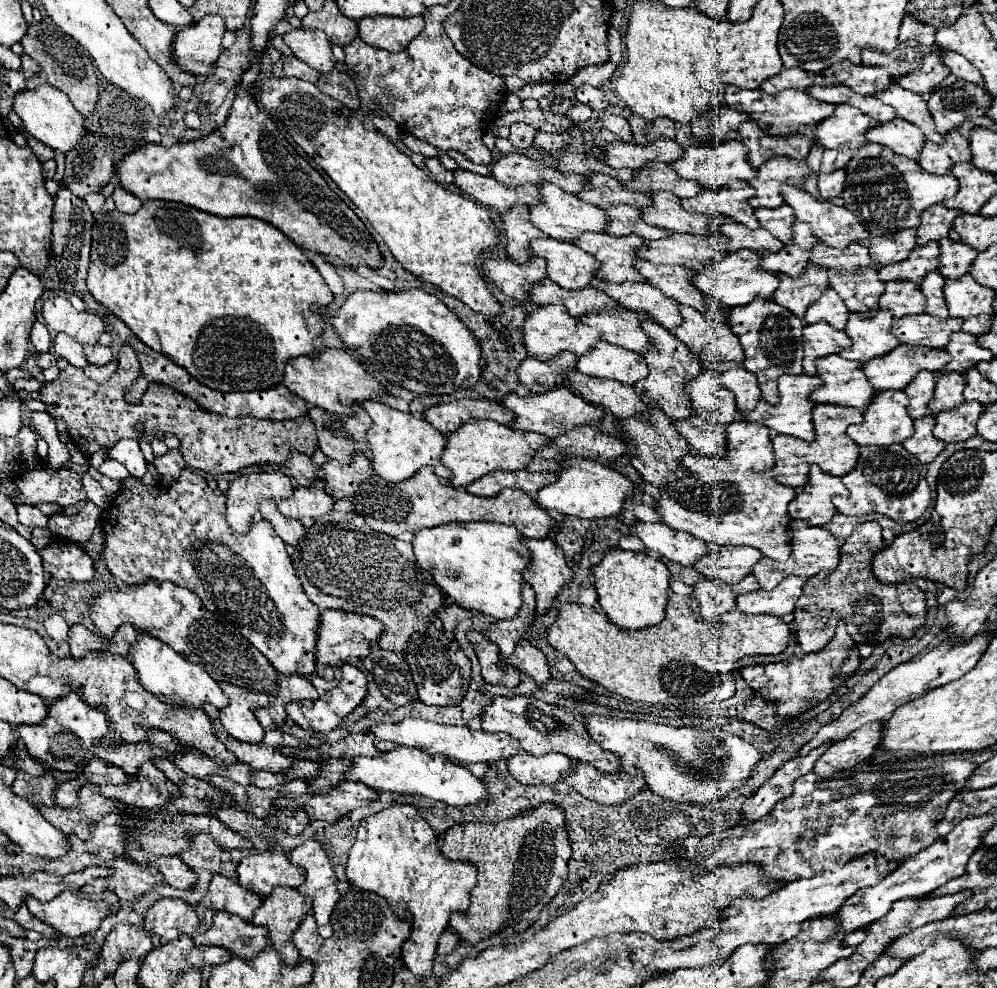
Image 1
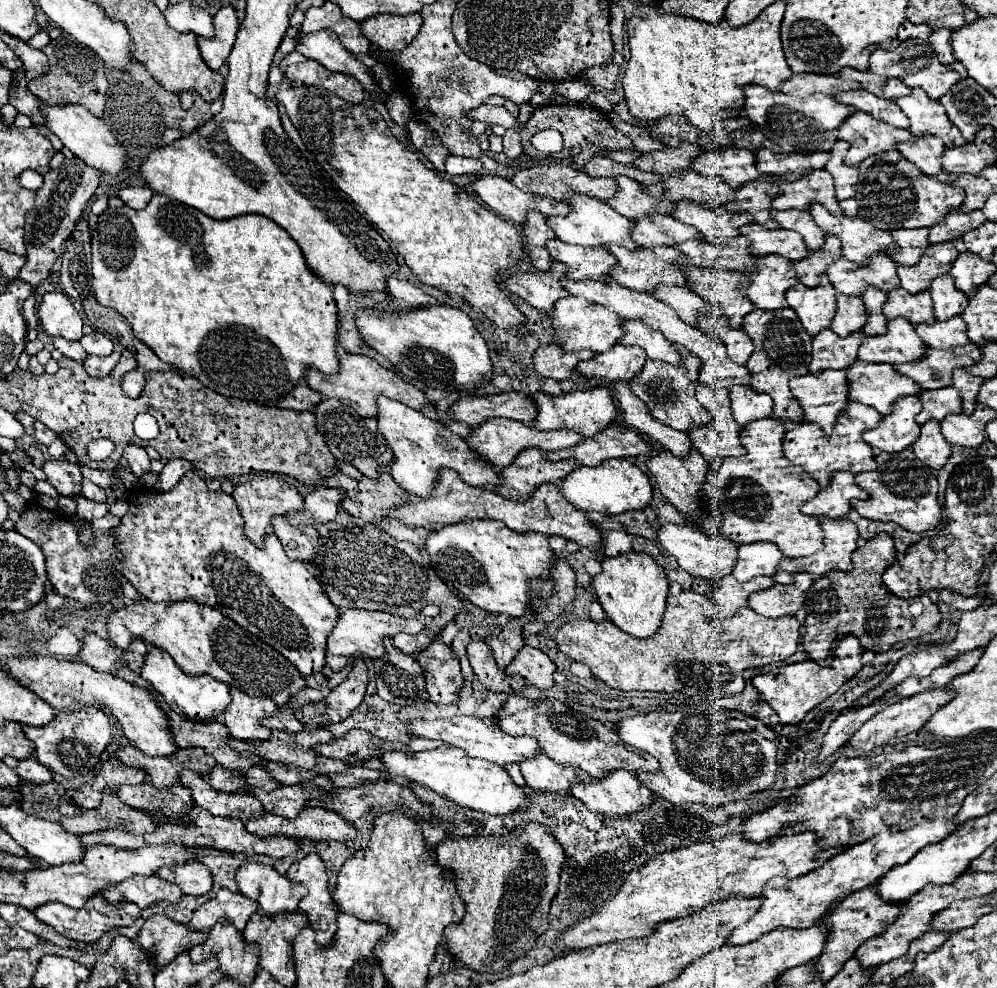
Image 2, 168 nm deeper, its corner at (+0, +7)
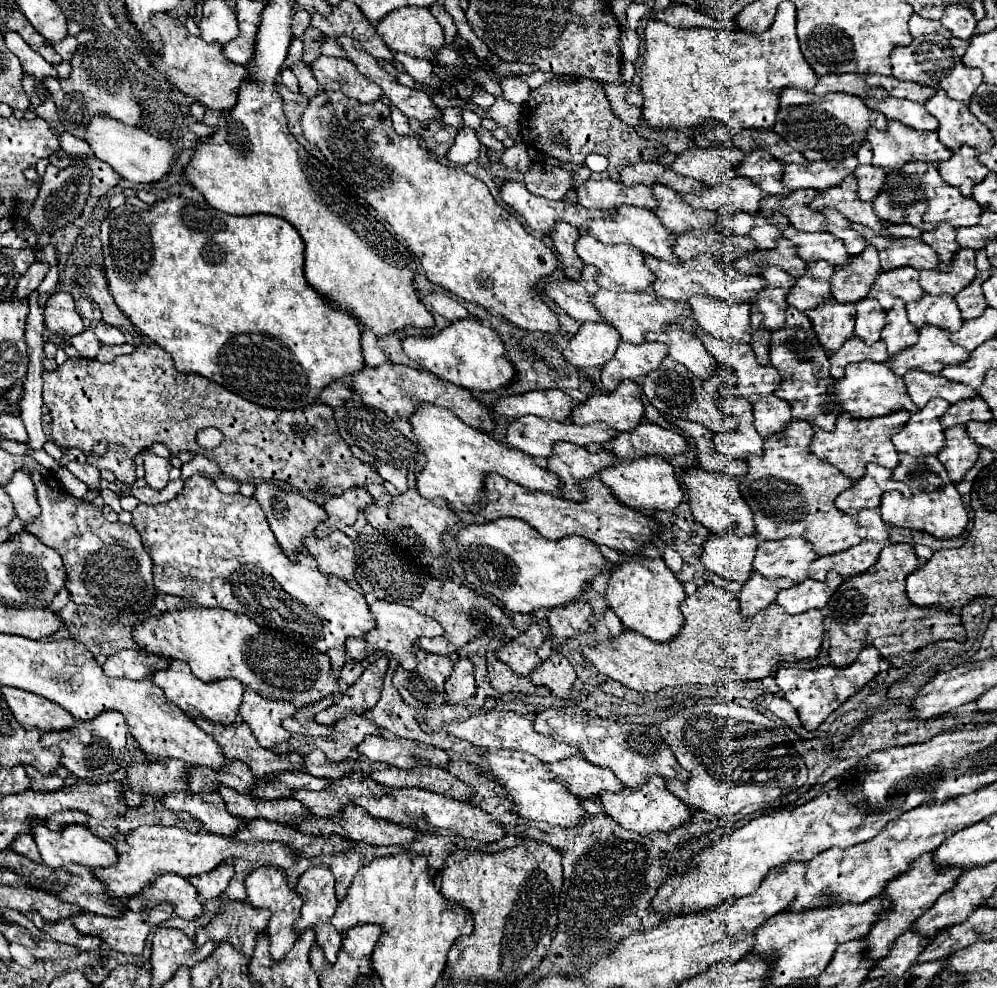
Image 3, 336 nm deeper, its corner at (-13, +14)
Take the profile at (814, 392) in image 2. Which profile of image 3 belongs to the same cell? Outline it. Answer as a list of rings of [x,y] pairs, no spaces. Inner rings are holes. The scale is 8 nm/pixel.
[[[862,361],[846,367],[846,377],[838,379],[834,385],[834,397],[854,417],[882,417],[884,413],[896,413],[896,409],[904,409],[914,413],[916,405],[912,405],[912,399],[908,397],[908,391],[904,389],[902,377],[892,373],[888,365],[884,363],[872,363]]]

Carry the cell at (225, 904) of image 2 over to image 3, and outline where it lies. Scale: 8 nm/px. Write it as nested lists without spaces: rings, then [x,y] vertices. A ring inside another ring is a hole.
[[[228,901],[228,909],[214,917],[212,923],[196,933],[194,945],[204,945],[206,941],[230,943],[236,951],[244,953],[248,959],[254,953],[256,937],[268,927],[268,911],[254,909],[252,905],[242,905]]]

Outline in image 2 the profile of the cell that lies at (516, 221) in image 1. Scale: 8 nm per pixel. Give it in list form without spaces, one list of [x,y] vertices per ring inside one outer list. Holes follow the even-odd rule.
[[[535,210],[527,212],[527,220],[523,224],[521,234],[525,240],[525,248],[529,252],[531,264],[537,270],[549,270],[551,256],[549,256],[545,244],[547,244],[547,240],[555,238],[555,232],[545,224],[545,216],[535,212]]]

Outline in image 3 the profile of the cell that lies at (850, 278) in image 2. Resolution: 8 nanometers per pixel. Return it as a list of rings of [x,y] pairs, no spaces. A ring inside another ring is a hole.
[[[912,267],[884,271],[876,277],[876,283],[870,289],[870,297],[878,299],[878,303],[884,311],[892,309],[892,303],[896,297],[900,297],[904,303],[920,301],[924,291],[918,285],[918,279],[920,279],[920,275]]]

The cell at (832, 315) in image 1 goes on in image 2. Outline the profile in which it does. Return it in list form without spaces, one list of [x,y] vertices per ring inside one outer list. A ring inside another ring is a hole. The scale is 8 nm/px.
[[[837,294],[837,312],[835,320],[831,322],[831,330],[839,336],[847,336],[851,332],[861,330],[865,324],[865,306],[863,300],[857,296],[843,296]]]

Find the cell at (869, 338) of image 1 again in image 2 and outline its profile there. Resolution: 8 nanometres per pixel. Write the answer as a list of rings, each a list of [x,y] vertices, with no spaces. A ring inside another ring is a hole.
[[[895,318],[887,322],[887,328],[879,336],[865,336],[857,358],[863,362],[887,362],[887,364],[903,364],[915,362],[925,352],[923,340],[917,336],[915,326],[911,326],[903,318]]]

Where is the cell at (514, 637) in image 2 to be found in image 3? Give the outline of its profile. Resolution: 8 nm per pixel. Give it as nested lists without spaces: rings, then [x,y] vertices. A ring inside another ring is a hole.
[[[516,639],[506,643],[496,653],[496,657],[502,663],[506,663],[508,667],[512,667],[512,671],[522,675],[522,677],[530,677],[532,669],[536,669],[536,665],[540,665],[540,657],[536,655],[536,651],[532,647],[528,647],[526,643],[520,643]]]

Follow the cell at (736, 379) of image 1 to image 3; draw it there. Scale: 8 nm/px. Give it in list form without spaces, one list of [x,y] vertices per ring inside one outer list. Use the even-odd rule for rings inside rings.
[[[774,395],[766,399],[766,403],[754,405],[754,423],[756,431],[766,439],[770,435],[782,433],[788,423],[792,423],[790,405]]]

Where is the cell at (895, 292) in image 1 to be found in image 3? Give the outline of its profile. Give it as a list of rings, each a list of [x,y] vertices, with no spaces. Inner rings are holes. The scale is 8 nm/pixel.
[[[924,293],[920,301],[908,303],[906,311],[908,311],[910,323],[916,329],[922,329],[924,325],[936,325],[944,331],[954,333],[964,323],[954,297],[948,297],[948,295]]]

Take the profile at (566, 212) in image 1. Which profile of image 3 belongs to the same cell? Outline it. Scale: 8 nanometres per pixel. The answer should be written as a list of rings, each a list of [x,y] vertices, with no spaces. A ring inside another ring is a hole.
[[[620,207],[618,211],[612,213],[610,219],[594,219],[588,223],[588,231],[590,235],[594,235],[596,239],[600,239],[602,243],[628,243],[638,247],[642,253],[652,255],[656,259],[668,261],[672,265],[680,263],[680,259],[672,253],[672,245],[676,243],[676,237],[670,229],[664,229],[664,225],[660,223],[660,219],[648,211],[648,209],[640,209],[640,207]]]

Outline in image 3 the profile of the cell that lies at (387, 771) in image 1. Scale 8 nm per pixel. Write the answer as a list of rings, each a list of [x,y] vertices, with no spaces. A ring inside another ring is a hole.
[[[486,751],[482,755],[484,765],[480,765],[482,771],[490,769],[492,771],[492,779],[498,781],[500,785],[504,785],[508,799],[512,803],[516,803],[518,813],[528,819],[528,821],[546,821],[550,825],[558,825],[558,827],[576,827],[582,825],[586,819],[586,811],[580,805],[580,799],[576,795],[572,795],[564,785],[560,785],[560,781],[556,781],[552,777],[552,773],[546,769],[546,763],[542,763],[540,759],[528,755],[528,753],[520,753],[520,751]]]

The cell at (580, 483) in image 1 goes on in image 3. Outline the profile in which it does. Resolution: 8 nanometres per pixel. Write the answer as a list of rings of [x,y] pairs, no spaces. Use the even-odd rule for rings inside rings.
[[[640,457],[636,461],[618,461],[612,469],[604,469],[600,475],[600,481],[612,489],[616,499],[620,499],[624,505],[640,511],[640,513],[652,513],[652,511],[672,511],[680,505],[684,491],[676,479],[674,467],[656,457]]]

